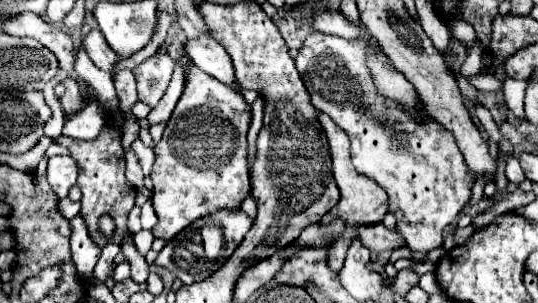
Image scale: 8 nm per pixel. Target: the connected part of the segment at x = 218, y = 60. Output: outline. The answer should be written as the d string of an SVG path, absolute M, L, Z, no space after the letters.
M200 36L194 40L186 40L184 54L196 68L214 76L216 80L220 80L226 86L232 86L232 82L236 80L234 66L232 66L228 52L214 38Z

